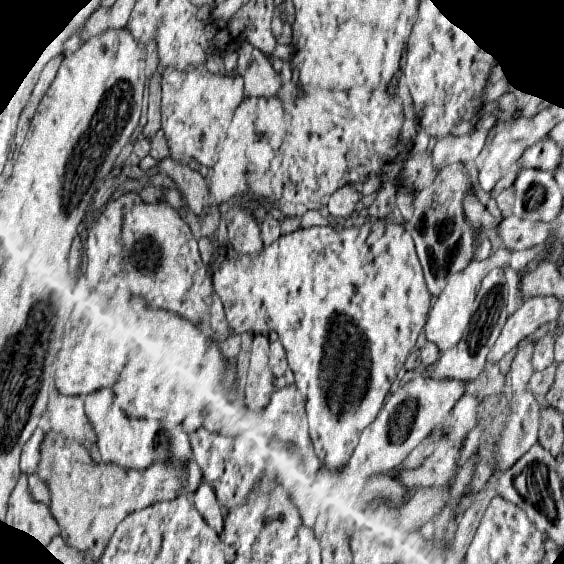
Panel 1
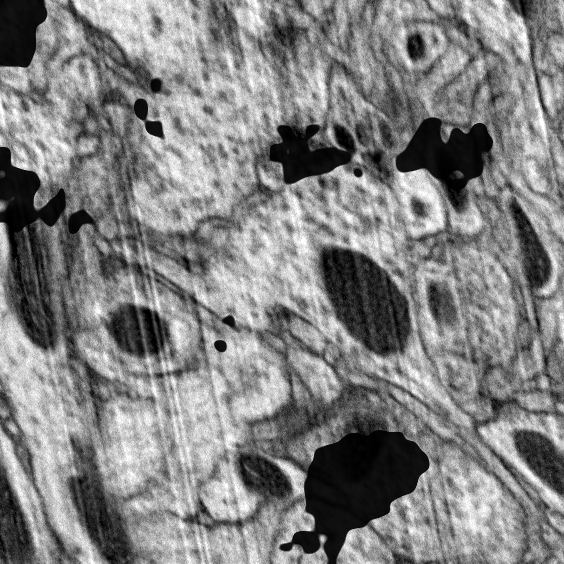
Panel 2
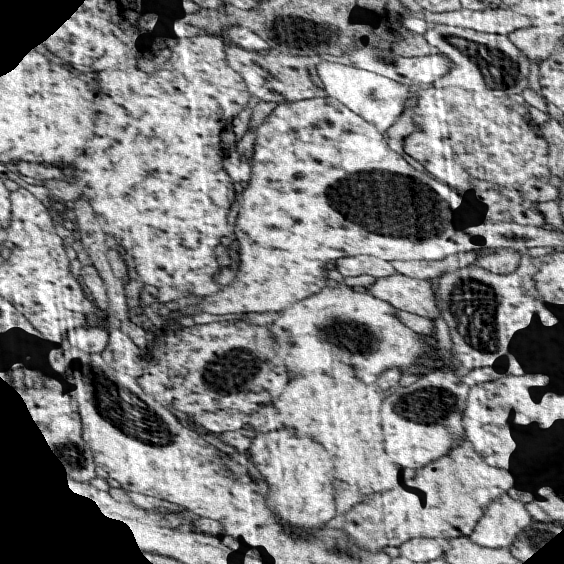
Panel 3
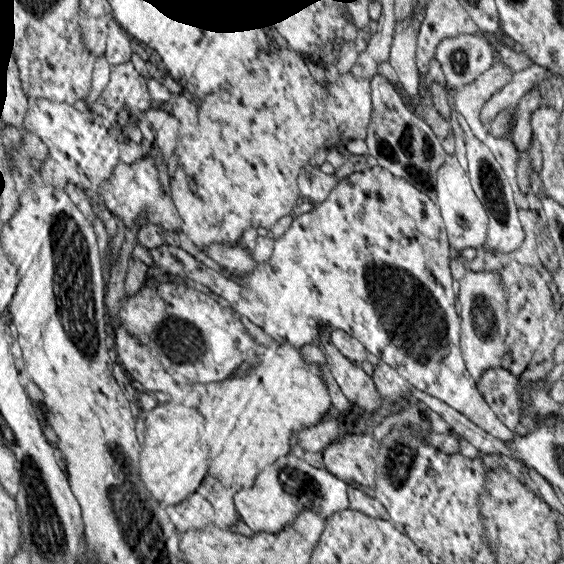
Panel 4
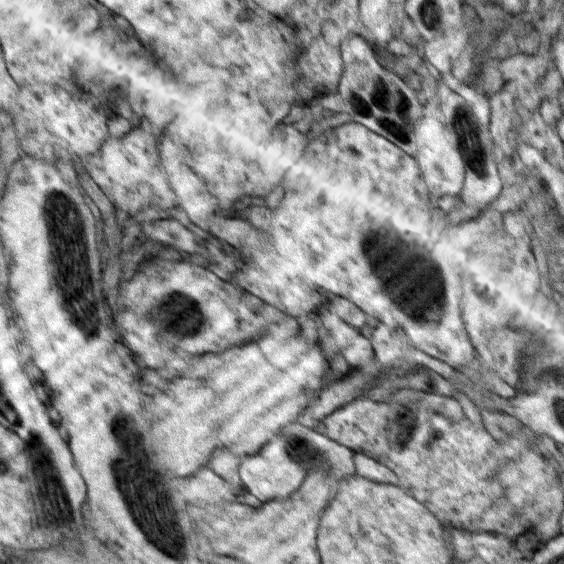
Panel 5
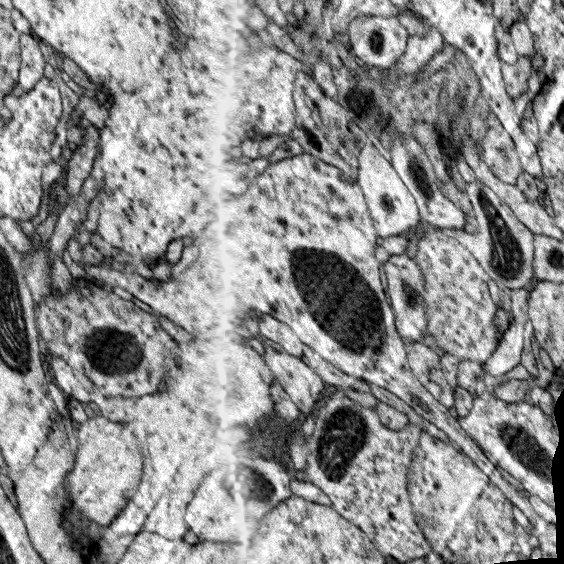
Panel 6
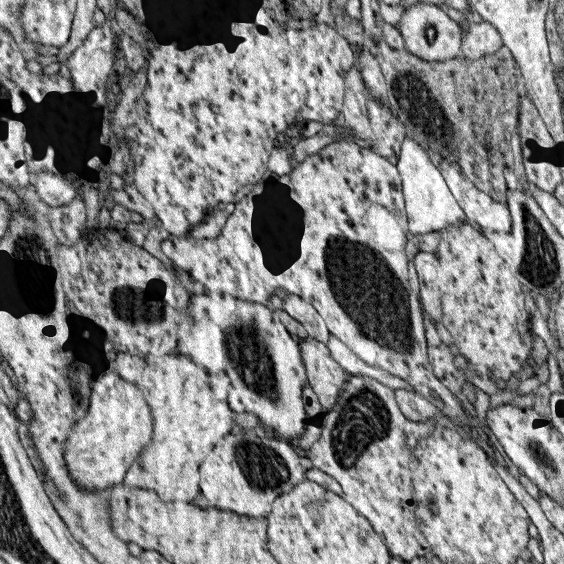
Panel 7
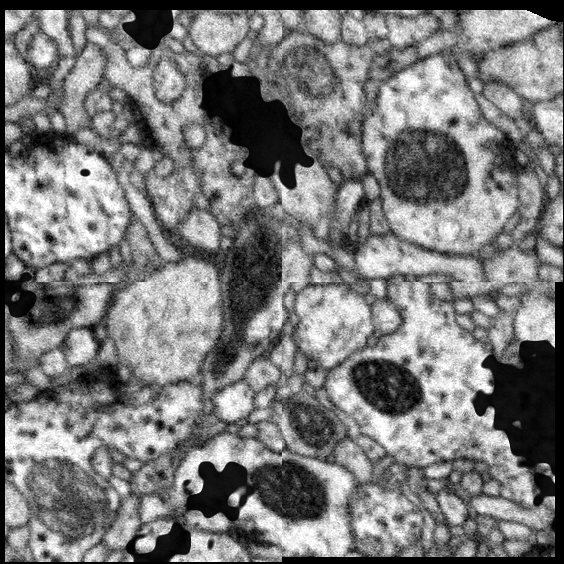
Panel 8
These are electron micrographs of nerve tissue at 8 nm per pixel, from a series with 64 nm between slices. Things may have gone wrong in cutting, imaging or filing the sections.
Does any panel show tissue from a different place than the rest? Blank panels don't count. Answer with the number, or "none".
8

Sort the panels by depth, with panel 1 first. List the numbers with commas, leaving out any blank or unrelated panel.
1, 5, 4, 2, 6, 3, 7

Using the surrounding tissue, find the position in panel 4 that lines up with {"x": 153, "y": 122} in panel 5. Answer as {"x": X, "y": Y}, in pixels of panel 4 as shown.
{"x": 165, "y": 149}

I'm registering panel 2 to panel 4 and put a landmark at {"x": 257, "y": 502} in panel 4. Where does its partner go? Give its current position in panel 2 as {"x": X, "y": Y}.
{"x": 220, "y": 493}

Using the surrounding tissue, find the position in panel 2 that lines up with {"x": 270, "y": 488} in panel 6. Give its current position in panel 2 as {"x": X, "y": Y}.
{"x": 286, "y": 485}

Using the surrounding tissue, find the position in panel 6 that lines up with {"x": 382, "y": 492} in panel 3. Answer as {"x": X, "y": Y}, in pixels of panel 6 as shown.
{"x": 156, "y": 536}

